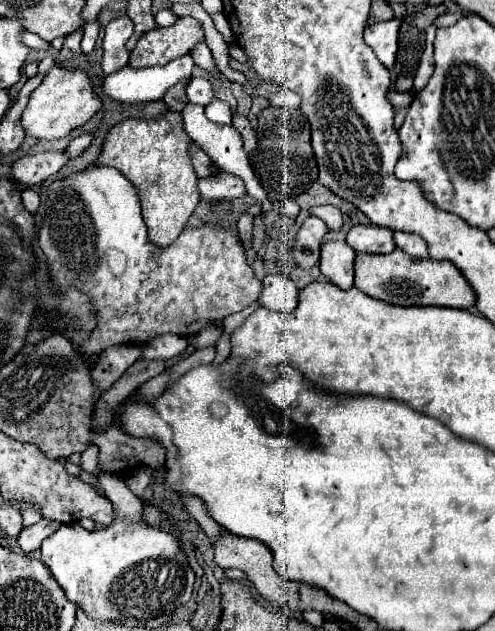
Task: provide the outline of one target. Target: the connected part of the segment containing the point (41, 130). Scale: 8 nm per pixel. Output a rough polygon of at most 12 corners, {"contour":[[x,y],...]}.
{"contour":[[56,61],[22,113],[26,135],[60,139],[102,109],[88,73]]}

